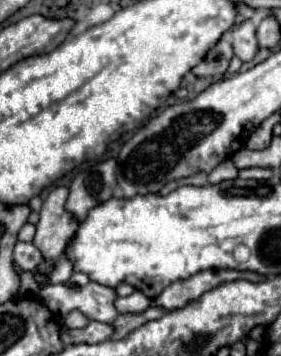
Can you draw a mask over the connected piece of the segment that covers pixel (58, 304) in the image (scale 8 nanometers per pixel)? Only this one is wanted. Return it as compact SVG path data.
M93 281L85 287L71 287L69 283L47 285L41 289L39 297L57 315L67 315L69 311L79 309L89 319L103 323L113 323L117 317L117 311L113 307L115 289Z

